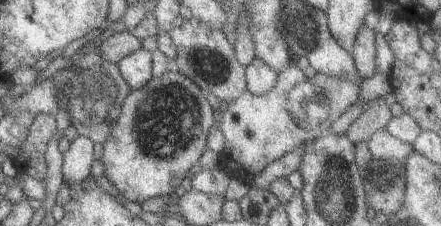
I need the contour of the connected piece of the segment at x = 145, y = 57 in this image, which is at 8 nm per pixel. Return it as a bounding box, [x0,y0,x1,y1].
[116,48,152,89]

